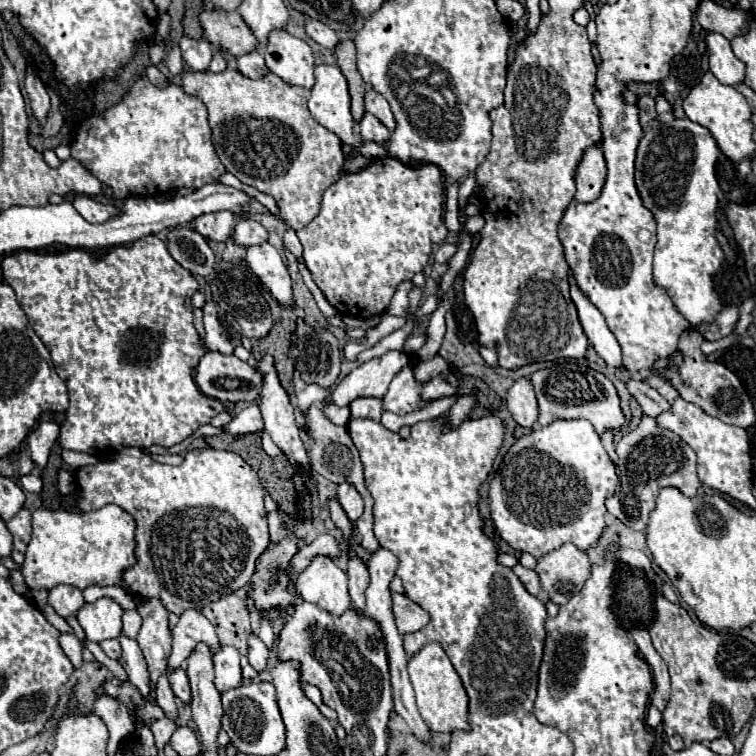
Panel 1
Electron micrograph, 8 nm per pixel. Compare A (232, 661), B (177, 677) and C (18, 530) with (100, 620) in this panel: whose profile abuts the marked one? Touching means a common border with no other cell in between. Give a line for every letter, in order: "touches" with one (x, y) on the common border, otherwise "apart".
A: apart
B: apart
C: apart

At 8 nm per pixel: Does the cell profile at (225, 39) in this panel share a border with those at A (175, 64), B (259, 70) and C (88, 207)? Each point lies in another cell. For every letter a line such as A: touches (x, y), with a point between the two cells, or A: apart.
A: apart
B: touches (246, 53)
C: apart

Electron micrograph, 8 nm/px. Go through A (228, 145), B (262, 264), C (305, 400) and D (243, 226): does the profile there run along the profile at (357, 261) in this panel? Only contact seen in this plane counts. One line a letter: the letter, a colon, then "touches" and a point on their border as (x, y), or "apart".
A: touches (320, 203)
B: apart
C: apart
D: apart

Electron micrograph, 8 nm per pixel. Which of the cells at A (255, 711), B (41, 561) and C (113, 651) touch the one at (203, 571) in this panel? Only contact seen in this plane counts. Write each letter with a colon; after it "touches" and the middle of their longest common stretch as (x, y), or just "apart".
A: apart
B: touches (134, 532)
C: apart

